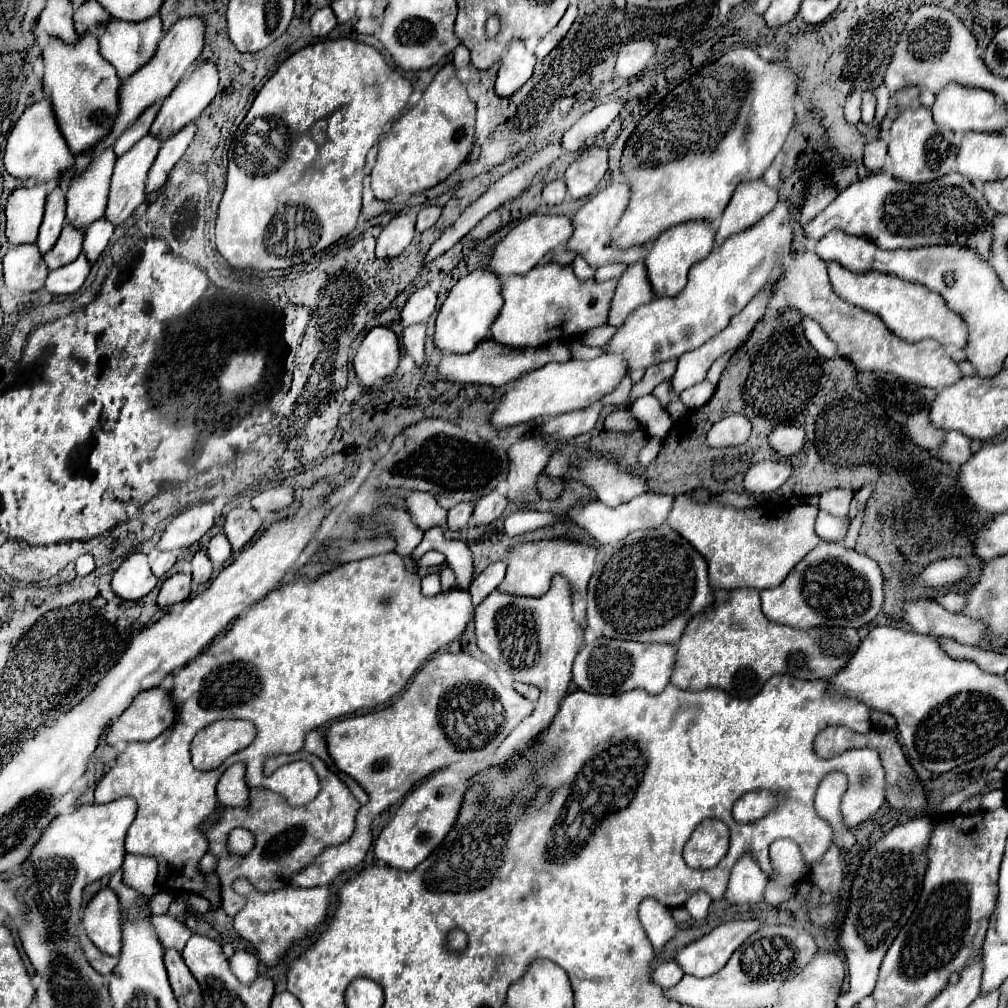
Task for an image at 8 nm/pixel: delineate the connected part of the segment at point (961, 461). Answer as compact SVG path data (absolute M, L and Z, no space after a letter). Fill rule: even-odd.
M947 431L945 435L945 443L939 451L939 459L947 461L953 467L961 467L971 459L973 451L971 451L971 439L965 437L959 431Z

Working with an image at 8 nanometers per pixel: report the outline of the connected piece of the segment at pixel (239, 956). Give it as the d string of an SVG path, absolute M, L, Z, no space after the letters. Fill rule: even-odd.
M237 951L231 959L229 959L231 971L237 975L237 979L245 985L253 983L253 979L259 973L259 959L257 955L249 953L249 951Z

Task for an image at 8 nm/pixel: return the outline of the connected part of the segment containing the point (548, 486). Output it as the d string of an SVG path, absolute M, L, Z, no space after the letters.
M539 479L537 489L539 489L539 493L541 493L543 499L555 499L561 493L561 481L555 481L555 479L549 479L549 481L547 479Z

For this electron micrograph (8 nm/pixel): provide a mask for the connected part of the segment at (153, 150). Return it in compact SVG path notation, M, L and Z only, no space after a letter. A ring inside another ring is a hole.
M147 135L139 143L135 143L129 153L125 153L125 155L121 155L117 159L115 169L113 169L113 177L111 177L109 201L107 201L107 209L105 209L105 219L111 221L113 225L121 225L125 219L129 219L133 215L133 211L145 201L145 179L147 179L147 171L153 165L159 149L161 149L159 139Z

